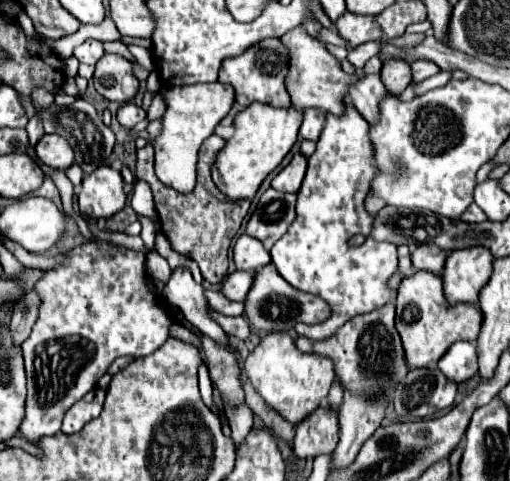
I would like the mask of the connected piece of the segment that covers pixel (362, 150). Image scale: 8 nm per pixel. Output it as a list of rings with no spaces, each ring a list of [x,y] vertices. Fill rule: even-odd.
[[[350,103],[342,115],[330,115],[326,113],[326,127],[316,143],[316,151],[308,159],[308,171],[304,177],[304,183],[298,191],[298,203],[296,203],[296,221],[290,225],[286,235],[278,239],[278,243],[272,247],[272,263],[276,265],[278,273],[296,289],[314,293],[322,299],[326,299],[332,307],[330,319],[318,325],[296,325],[298,335],[310,337],[310,339],[326,339],[330,337],[340,325],[344,325],[348,319],[374,311],[382,307],[384,303],[392,301],[396,297],[394,291],[388,289],[388,279],[394,275],[398,267],[398,255],[396,255],[396,245],[392,243],[380,243],[370,237],[372,221],[374,215],[366,213],[364,209],[364,199],[368,195],[370,181],[374,179],[376,173],[376,161],[374,161],[374,149],[368,139],[368,123],[358,115],[356,107]],[[354,235],[364,235],[366,241],[360,247],[350,247],[348,241]]]

